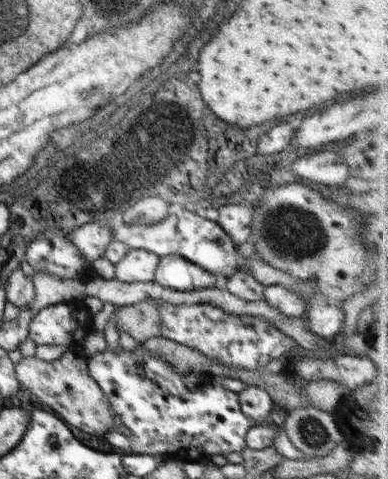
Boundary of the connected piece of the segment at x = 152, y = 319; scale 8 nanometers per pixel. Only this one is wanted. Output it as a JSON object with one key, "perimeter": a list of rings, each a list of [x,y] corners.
{"perimeter":[[[138,302],[133,306],[116,307],[113,313],[116,314],[118,332],[130,334],[139,343],[162,336],[162,320],[154,302]]]}

